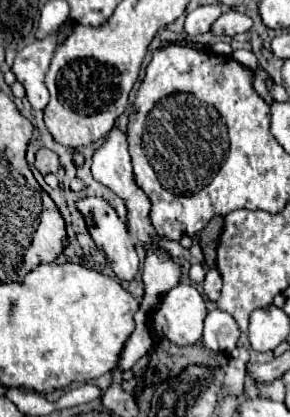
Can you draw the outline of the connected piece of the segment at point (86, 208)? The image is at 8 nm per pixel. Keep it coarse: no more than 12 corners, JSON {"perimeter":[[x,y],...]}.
{"perimeter":[[99,197],[77,209],[121,281],[139,273],[127,225]]}

